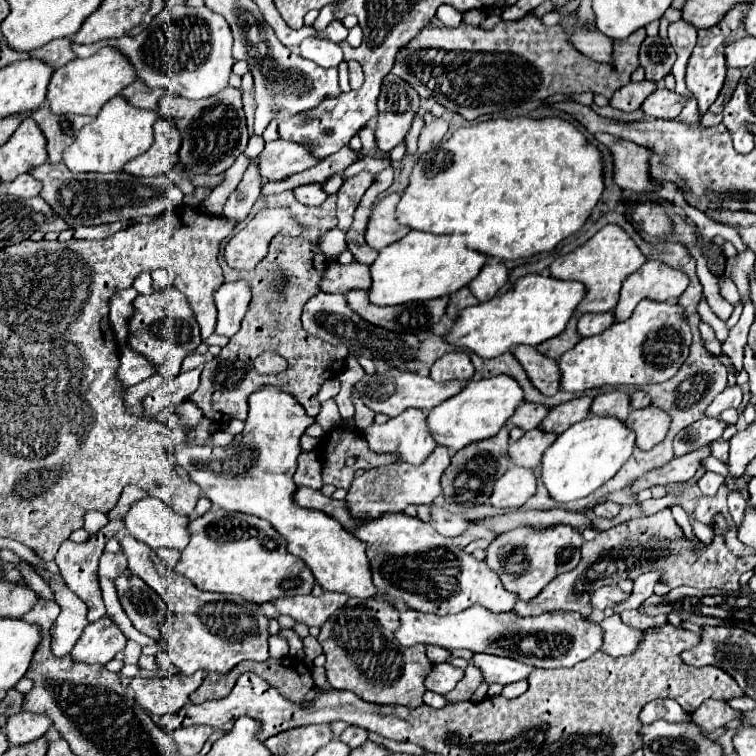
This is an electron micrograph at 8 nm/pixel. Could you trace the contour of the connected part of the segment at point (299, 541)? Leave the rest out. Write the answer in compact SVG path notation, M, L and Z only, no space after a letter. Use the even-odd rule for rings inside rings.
M263 386L249 396L249 418L245 422L245 430L239 436L235 436L235 446L229 444L221 448L213 444L205 444L205 446L185 444L183 448L175 448L175 452L169 454L169 460L171 460L171 466L183 466L189 478L195 484L199 484L201 494L209 498L217 508L259 516L271 522L271 526L275 526L275 530L287 540L287 550L293 556L301 558L311 568L317 584L323 590L341 592L341 594L347 594L349 598L375 598L379 596L379 590L375 588L371 580L371 566L365 554L365 544L359 538L351 536L347 530L343 530L335 518L323 512L317 512L317 510L299 508L293 502L293 492L297 488L293 482L293 474L297 470L297 458L301 454L299 438L303 436L307 426L311 426L313 422L315 418L307 416L307 412L301 408L301 404L291 394L275 386ZM215 464L221 466L221 472L215 470Z

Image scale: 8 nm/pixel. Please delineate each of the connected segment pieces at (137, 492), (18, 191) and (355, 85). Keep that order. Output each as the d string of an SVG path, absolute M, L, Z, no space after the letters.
M128 485L124 488L121 493L121 496L115 506L115 510L111 510L107 516L113 520L113 518L123 518L125 514L127 514L127 510L131 507L131 505L146 497L147 493L142 489L138 488L134 485Z
M21 174L13 182L9 182L9 186L7 186L9 194L17 196L17 198L39 196L41 188L43 188L43 184L39 184L39 180L35 180L31 174Z
M349 60L347 66L349 66L349 84L351 84L351 89L359 90L363 86L363 70L361 70L361 64L355 62L355 60Z

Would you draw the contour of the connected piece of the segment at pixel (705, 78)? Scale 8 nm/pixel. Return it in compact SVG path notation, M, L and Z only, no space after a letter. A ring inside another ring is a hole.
M741 4L737 8L733 8L721 24L717 24L715 28L707 28L699 30L699 42L689 58L689 64L687 64L687 76L685 76L685 82L687 82L687 90L691 90L691 94L697 98L697 108L699 108L699 114L703 116L707 112L707 108L715 102L723 82L725 82L725 72L727 72L727 66L725 66L725 46L747 36L745 30L743 30L743 12L747 12L749 6L747 4Z

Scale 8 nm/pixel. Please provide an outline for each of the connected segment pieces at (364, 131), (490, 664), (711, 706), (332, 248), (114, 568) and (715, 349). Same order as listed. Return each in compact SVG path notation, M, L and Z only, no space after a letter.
M365 126L359 131L359 137L362 143L362 150L365 156L384 158L389 157L390 152L380 151L375 142L374 131Z
M473 654L471 664L475 664L483 672L483 682L485 684L513 684L531 674L531 666L511 660L511 658L501 658L501 656L491 656L491 654Z
M705 700L693 714L691 714L691 720L705 728L707 732L713 732L721 726L725 726L727 722L731 720L737 720L741 716L741 712L733 710L727 702L723 700Z
M331 228L319 238L319 250L325 254L327 260L333 260L339 252L345 250L345 232L341 228Z
M105 552L99 560L99 576L107 576L107 578L117 578L123 570L127 568L127 558L123 552Z
M701 322L701 324L699 324L699 330L701 330L701 340L703 340L703 346L705 346L711 354L719 356L719 354L721 354L721 342L715 338L713 328L711 328L709 324Z

